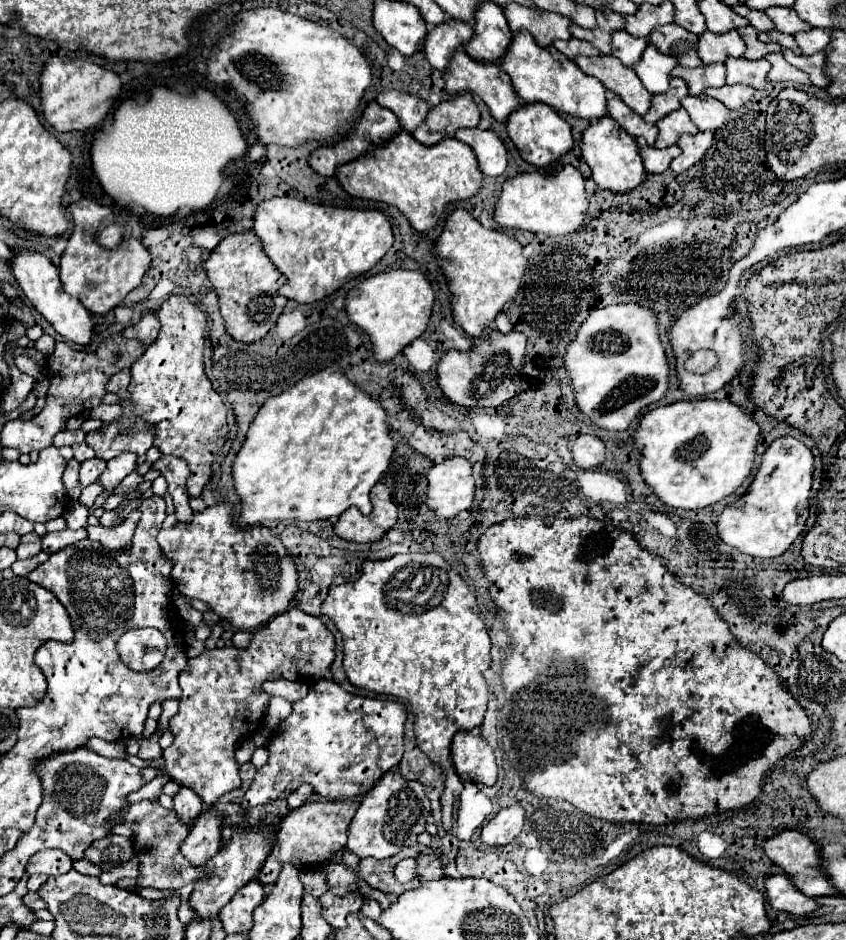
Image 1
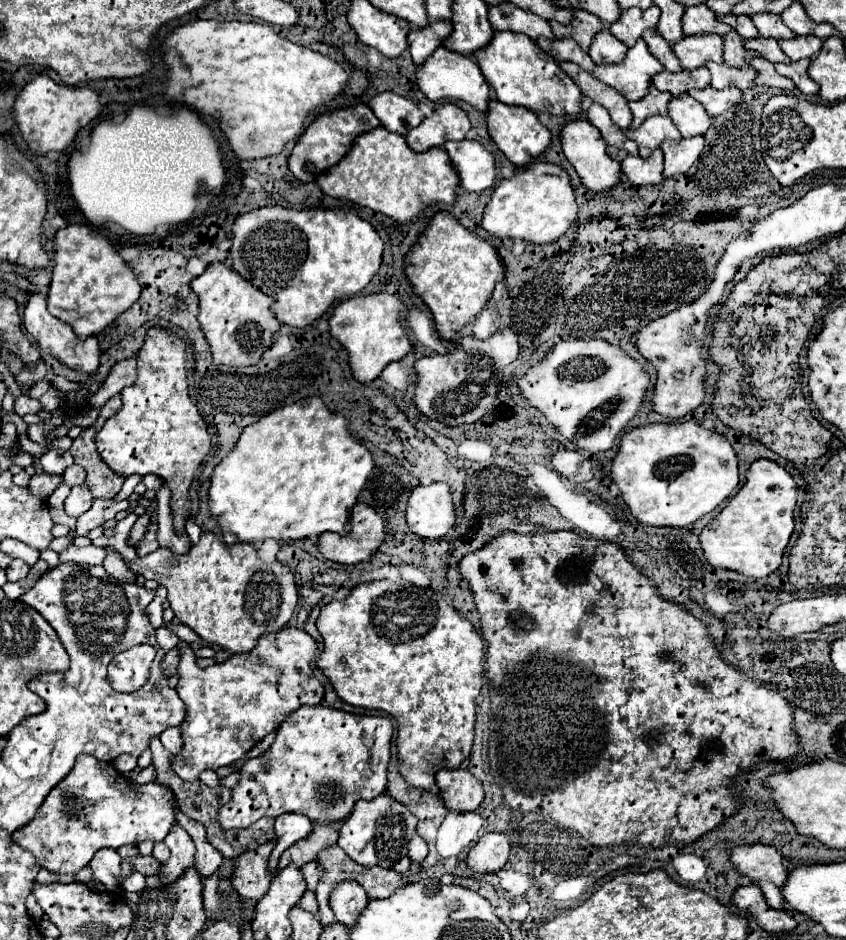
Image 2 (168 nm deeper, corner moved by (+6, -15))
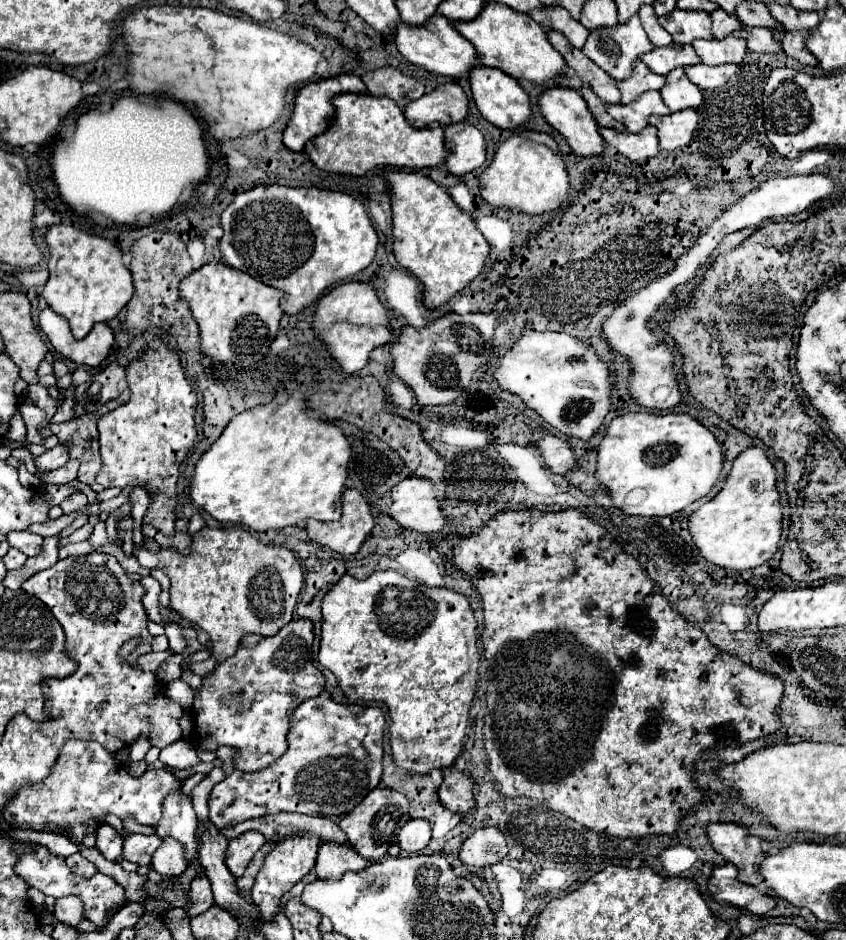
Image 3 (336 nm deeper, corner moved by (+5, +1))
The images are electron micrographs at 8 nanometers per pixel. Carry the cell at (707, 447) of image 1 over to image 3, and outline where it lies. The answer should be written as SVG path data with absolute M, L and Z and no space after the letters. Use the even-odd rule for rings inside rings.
M629 412L613 418L597 446L595 476L611 496L615 508L629 516L671 516L695 500L707 496L723 468L723 452L715 436L689 414Z

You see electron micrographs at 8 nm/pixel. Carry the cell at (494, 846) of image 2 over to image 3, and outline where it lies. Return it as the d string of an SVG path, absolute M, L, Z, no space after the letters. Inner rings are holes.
M479 828L473 836L469 836L461 850L459 860L465 866L493 866L507 856L505 836L497 828Z

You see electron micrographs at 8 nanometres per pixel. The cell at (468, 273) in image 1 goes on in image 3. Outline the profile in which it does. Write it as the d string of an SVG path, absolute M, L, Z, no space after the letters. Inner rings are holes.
M387 170L387 194L393 210L393 254L395 260L415 274L423 284L423 302L427 308L451 300L463 290L487 264L489 244L451 196L421 172Z

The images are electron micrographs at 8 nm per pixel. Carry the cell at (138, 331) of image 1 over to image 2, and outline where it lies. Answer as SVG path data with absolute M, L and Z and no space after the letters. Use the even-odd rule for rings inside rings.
M134 356L126 358L126 360L120 360L112 366L104 384L96 390L96 394L90 396L90 406L100 408L108 400L108 396L114 396L114 394L122 392L122 388L130 386L132 382L136 382L136 358Z

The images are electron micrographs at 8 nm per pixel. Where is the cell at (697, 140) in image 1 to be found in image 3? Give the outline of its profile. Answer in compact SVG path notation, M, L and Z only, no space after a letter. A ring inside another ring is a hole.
M685 108L683 112L667 116L651 116L649 122L657 128L661 150L675 150L689 144L693 130L697 128L697 112L693 108Z

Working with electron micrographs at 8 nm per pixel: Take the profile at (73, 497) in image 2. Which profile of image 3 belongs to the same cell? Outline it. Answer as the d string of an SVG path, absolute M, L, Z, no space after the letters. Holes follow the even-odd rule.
M77 492L69 498L65 498L59 506L63 508L63 514L69 514L69 512L81 512L81 508L85 508L85 504L87 504L87 496Z

